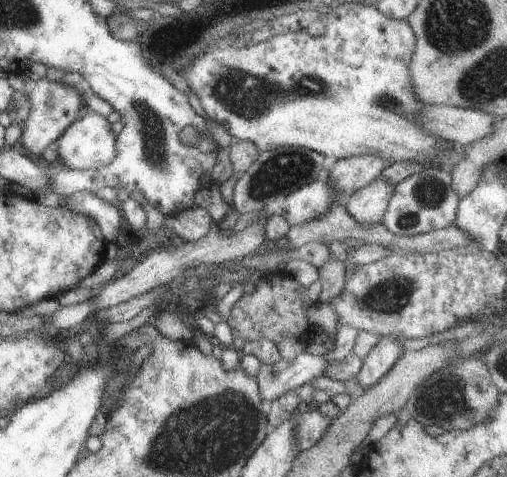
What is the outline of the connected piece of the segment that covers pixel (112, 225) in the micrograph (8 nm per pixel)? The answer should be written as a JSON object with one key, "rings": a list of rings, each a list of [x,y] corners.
{"rings":[[[77,191],[71,193],[69,197],[65,197],[65,207],[71,209],[73,213],[85,215],[95,219],[97,227],[101,229],[101,235],[105,239],[105,243],[115,243],[117,241],[117,233],[123,227],[123,213],[119,207],[105,203],[103,199],[95,197],[93,193],[85,193],[85,191]]]}

